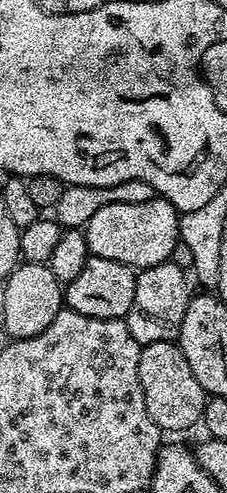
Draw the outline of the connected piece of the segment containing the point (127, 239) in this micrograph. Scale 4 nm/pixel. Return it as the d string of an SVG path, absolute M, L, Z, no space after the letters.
M158 196L139 204L107 204L84 228L88 253L95 258L117 260L135 270L168 261L179 244L178 210Z

